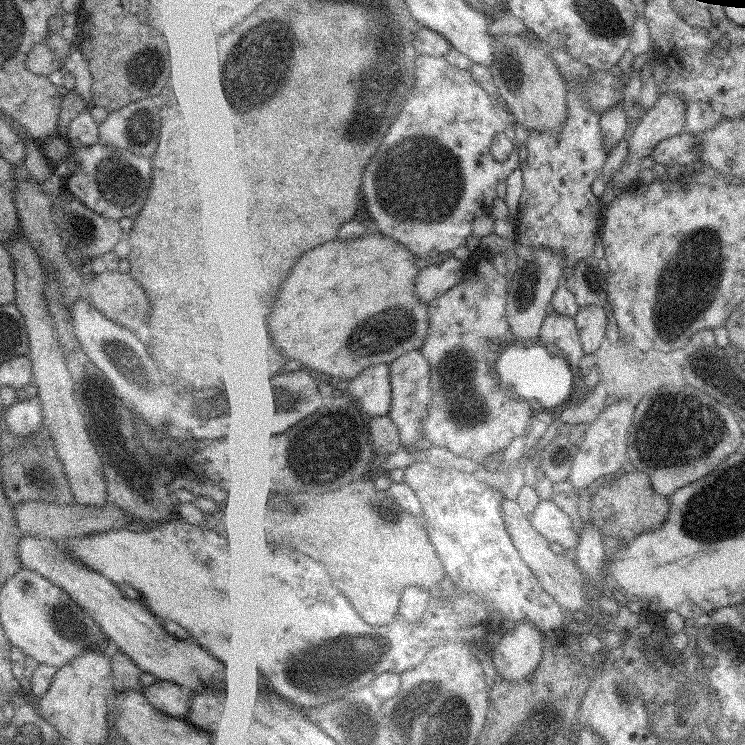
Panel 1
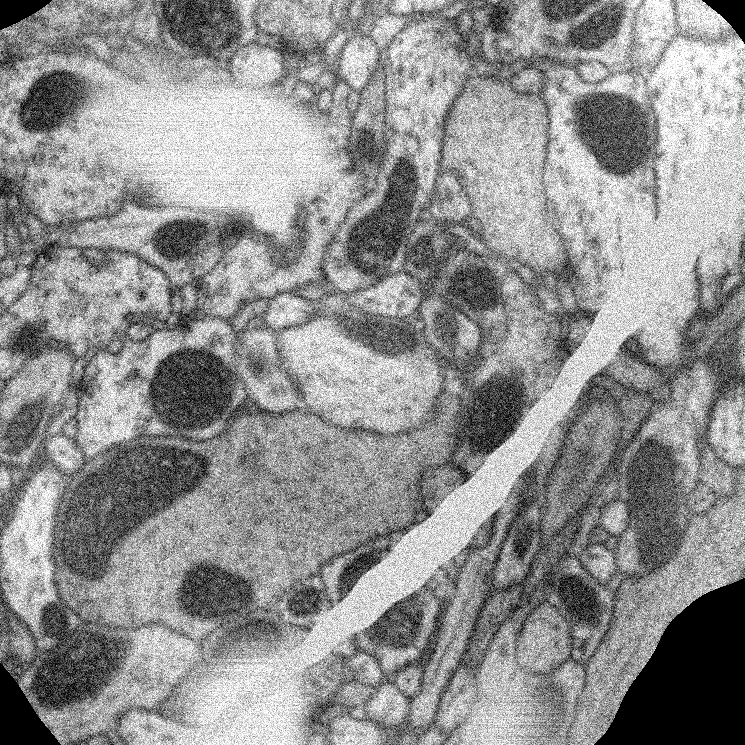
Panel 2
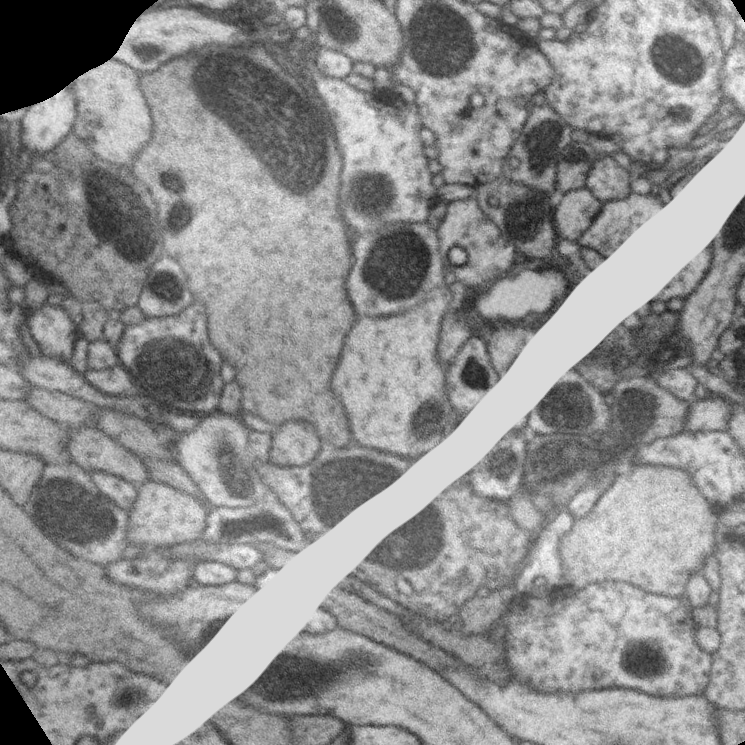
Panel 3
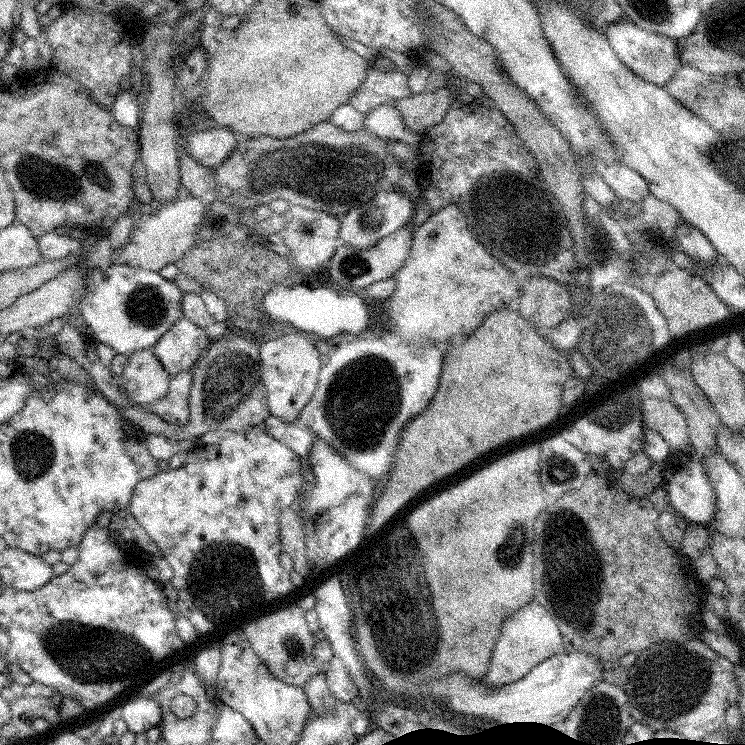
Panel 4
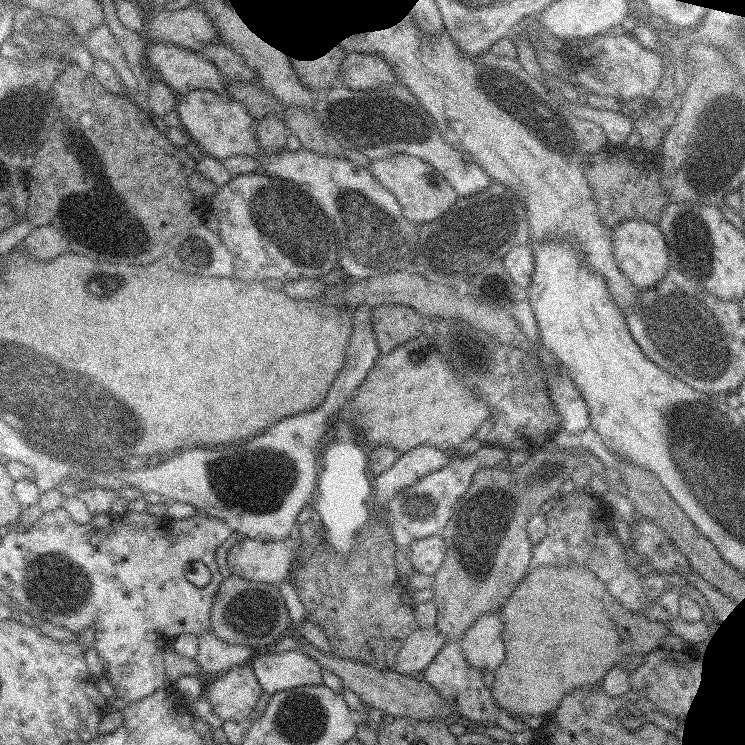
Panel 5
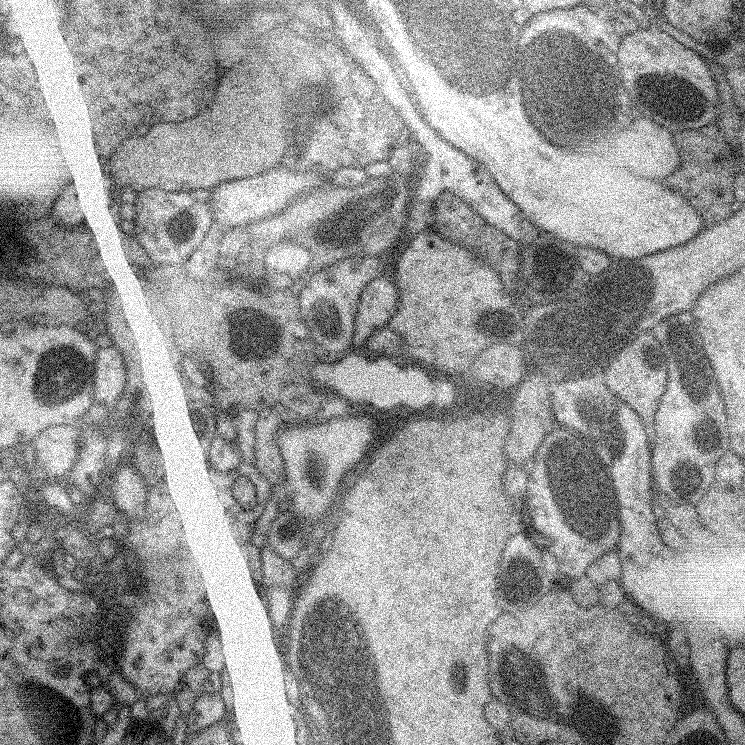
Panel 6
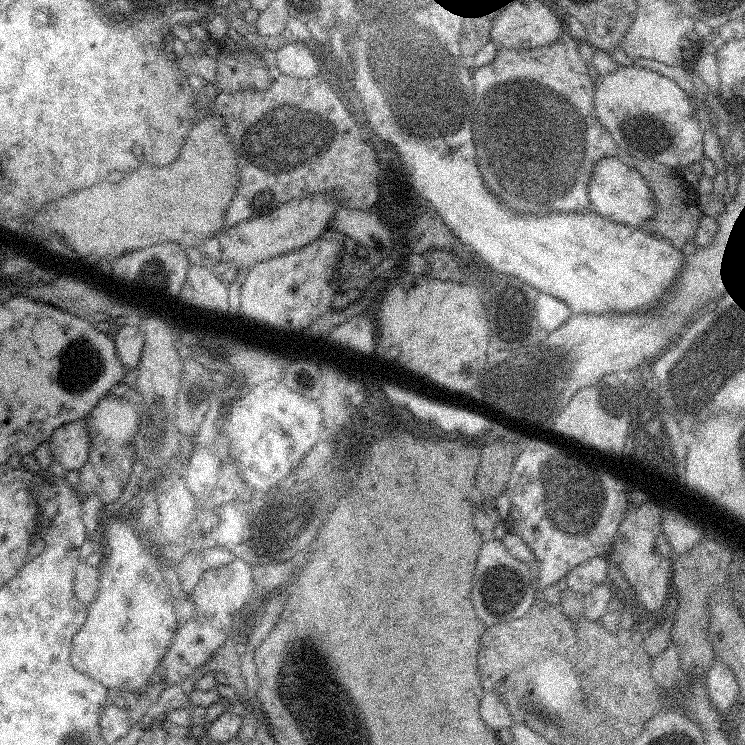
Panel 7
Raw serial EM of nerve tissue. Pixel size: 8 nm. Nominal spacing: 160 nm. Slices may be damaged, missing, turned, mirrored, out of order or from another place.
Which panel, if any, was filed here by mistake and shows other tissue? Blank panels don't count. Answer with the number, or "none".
none

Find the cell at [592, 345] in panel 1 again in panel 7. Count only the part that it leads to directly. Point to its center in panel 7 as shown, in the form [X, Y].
[71, 445]

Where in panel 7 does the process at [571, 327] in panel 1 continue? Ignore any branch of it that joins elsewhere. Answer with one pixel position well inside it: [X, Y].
[27, 369]

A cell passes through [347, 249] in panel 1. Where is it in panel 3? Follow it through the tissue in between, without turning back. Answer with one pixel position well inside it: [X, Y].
[391, 387]

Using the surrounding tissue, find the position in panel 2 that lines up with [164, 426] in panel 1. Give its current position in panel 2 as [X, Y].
[526, 396]

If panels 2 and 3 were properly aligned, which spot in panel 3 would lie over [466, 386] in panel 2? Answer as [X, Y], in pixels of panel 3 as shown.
[390, 466]

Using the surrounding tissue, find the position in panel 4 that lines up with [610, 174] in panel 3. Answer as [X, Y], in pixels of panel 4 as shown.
[141, 371]

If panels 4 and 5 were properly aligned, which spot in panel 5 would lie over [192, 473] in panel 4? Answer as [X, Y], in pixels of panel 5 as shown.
[160, 631]

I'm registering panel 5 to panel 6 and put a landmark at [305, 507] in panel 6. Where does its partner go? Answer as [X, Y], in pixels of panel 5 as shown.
[206, 489]

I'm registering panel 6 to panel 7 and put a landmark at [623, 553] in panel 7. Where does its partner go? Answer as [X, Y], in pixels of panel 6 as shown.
[626, 560]

